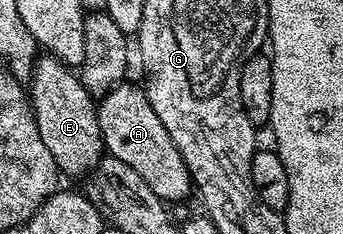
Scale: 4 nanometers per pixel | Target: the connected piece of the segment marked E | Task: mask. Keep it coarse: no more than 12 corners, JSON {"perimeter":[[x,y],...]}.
{"perimeter":[[40,55],[29,99],[64,177],[105,155],[96,97]]}

